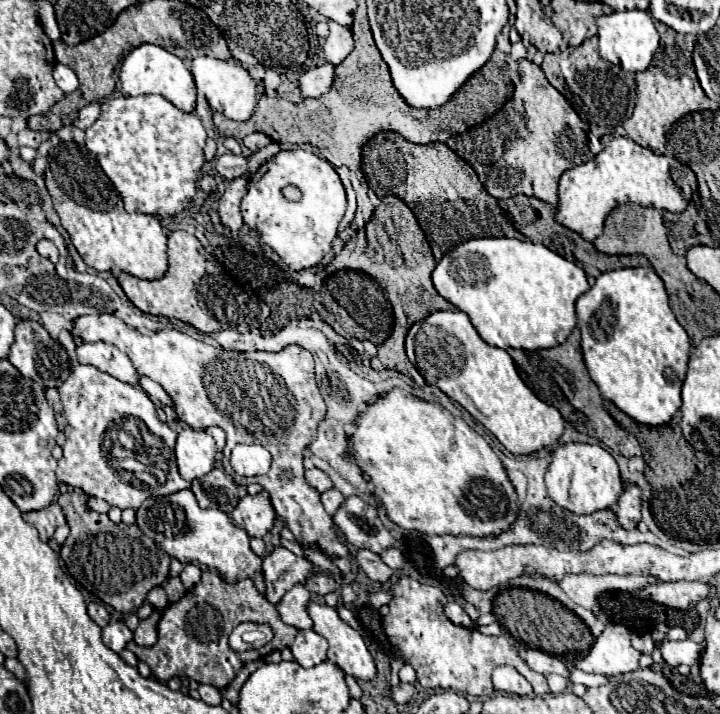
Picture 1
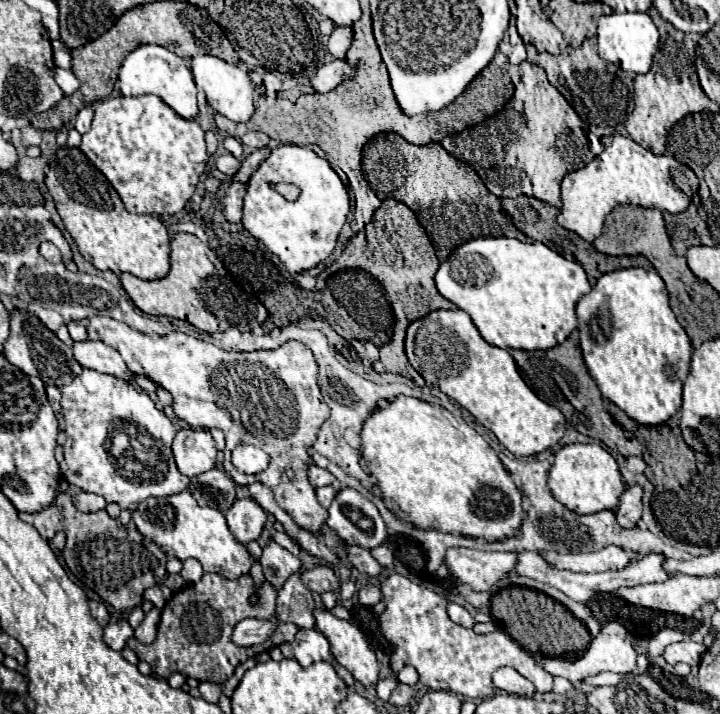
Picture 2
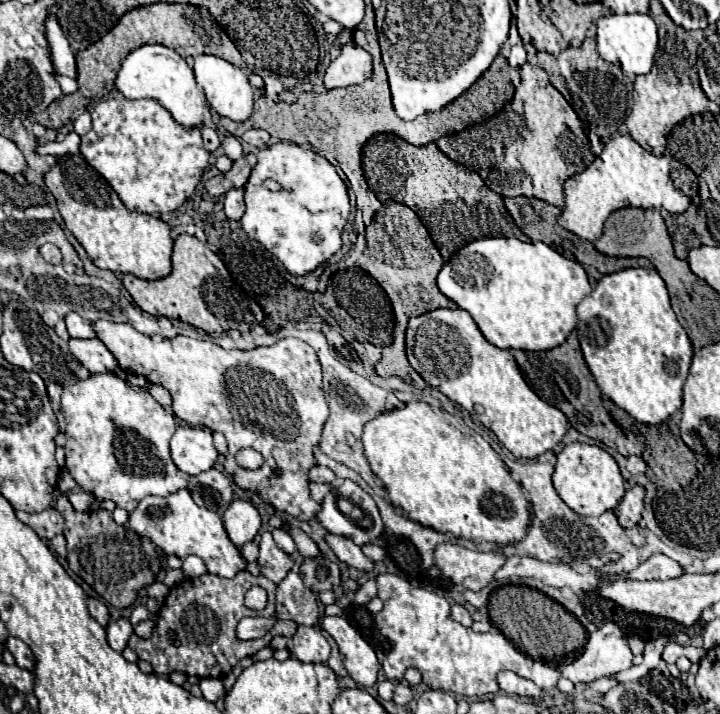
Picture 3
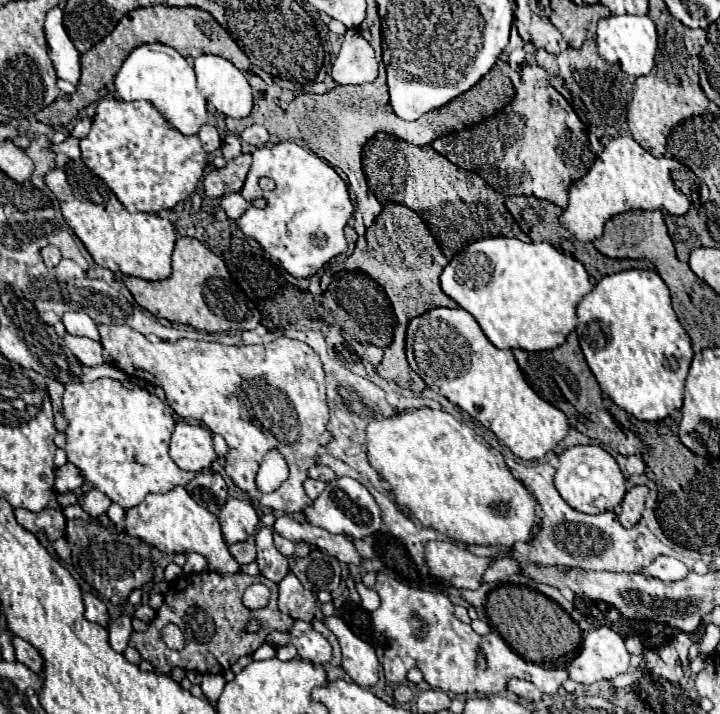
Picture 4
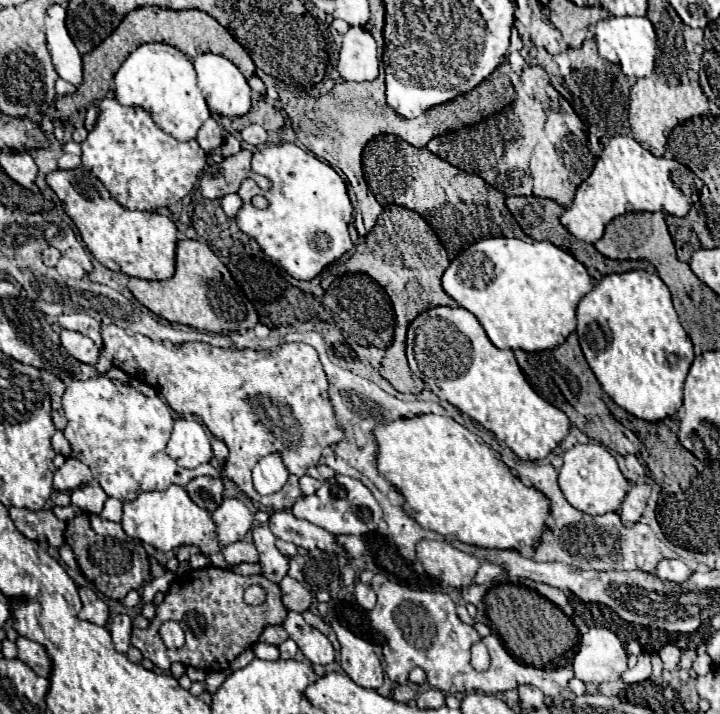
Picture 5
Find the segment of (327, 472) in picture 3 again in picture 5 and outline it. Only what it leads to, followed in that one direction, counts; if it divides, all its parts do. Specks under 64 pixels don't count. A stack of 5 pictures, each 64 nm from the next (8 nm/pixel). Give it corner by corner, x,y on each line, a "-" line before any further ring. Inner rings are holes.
318,464
318,466
310,466
306,474
316,478
316,480
320,480
320,482
326,482
328,478
334,476
334,470
330,466
326,466
326,464

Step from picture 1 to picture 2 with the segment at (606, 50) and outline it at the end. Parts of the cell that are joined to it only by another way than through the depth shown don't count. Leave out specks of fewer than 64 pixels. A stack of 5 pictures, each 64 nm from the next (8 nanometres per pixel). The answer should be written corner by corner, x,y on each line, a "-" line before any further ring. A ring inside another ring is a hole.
624,12
598,18
598,54
608,62
620,62
624,72
646,74
652,66
654,52
658,50
658,30
652,18
644,12

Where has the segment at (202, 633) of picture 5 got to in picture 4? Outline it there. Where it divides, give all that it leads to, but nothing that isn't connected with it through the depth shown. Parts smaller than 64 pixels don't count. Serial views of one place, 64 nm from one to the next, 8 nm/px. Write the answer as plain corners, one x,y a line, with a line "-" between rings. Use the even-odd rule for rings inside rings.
202,572
202,574
182,574
170,584
170,590
164,596
164,604
158,608
156,618
150,622
148,630
132,632
130,646
134,646
144,660
152,662
152,666
162,672
170,674
174,666
184,670
194,670
200,674
220,674
228,670
240,656
252,654
258,646
266,642
266,636
274,630
288,632
292,626
292,618
278,610
278,584
264,580
264,576
248,576
244,572
236,572
232,576
220,576
218,572
-
250,584
264,584
270,590
270,602
266,608
250,610
242,604
242,592
-
250,620
260,622
258,632
246,632
246,624
-
168,624
180,626
186,638
186,648
182,652
168,650
162,642
160,630

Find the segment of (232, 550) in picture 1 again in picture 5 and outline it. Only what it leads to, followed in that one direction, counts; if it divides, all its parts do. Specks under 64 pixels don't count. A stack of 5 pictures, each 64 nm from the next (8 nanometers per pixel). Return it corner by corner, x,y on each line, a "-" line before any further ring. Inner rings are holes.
172,484
166,490
138,492
138,496
134,500
122,504
122,528
128,536
132,536
140,542
152,544
154,548
164,550
164,552
174,550
174,548
184,546
184,544
192,544
192,546
200,548
200,552
214,566
228,568
228,564
220,556
220,546
218,546
218,540
216,540
214,522
212,522
210,514
204,508
196,506
182,486

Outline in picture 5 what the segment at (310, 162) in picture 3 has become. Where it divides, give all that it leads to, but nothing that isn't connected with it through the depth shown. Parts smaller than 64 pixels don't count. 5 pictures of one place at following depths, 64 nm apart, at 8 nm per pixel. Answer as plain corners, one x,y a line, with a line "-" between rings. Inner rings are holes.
274,144
254,152
252,170
266,176
272,182
272,188
262,190
252,178
246,178
238,190
244,204
236,214
236,224
260,244
266,256
280,262
290,276
296,280
312,280
324,266
352,248
348,224
354,208
344,180
332,166
320,162
312,152
302,150
296,144
-
256,194
268,200
268,208
260,210
252,206

